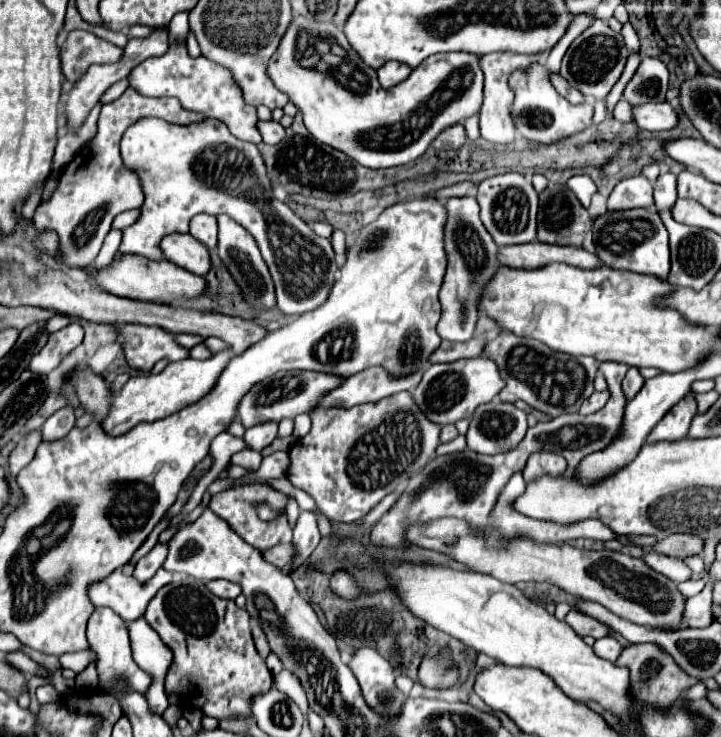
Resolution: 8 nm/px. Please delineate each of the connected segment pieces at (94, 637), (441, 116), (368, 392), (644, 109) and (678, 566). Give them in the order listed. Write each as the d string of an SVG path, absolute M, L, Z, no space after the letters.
M96 608L88 620L88 644L90 650L96 654L96 670L98 670L98 688L104 688L104 682L112 682L112 678L120 678L120 674L124 674L124 684L128 686L128 690L140 690L146 692L146 688L150 686L150 676L134 662L132 658L132 650L130 650L130 638L128 638L128 628L126 622L108 608Z
M300 14L292 18L276 54L268 60L266 70L276 88L288 94L290 102L302 112L304 126L318 142L344 152L366 168L390 168L416 160L442 130L478 114L482 106L484 76L474 54L452 52L428 56L404 82L384 90L378 82L376 70L360 60L360 56L348 44L344 32L340 32L332 22L320 22L314 18L308 20Z
M368 368L360 374L346 378L338 388L330 390L320 398L316 408L352 408L356 404L378 402L390 394L402 390L414 390L422 378L422 372L410 374L408 378L392 378L384 368Z
M650 102L642 104L634 110L634 120L640 128L648 132L660 132L660 130L672 130L678 126L678 112L670 102Z
M648 552L644 556L644 562L648 566L652 566L654 570L660 570L660 574L668 576L674 582L686 582L692 578L692 570L678 558L670 558L670 556L662 556L656 552Z

